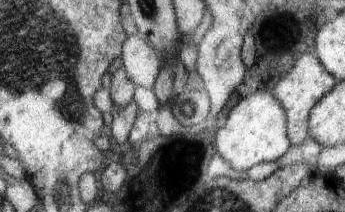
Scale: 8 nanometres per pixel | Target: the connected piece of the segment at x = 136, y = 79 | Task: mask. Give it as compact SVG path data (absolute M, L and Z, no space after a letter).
M128 34L124 40L124 53L121 60L128 72L128 78L136 87L144 86L153 89L162 68L160 56L144 43L144 40L136 34Z

